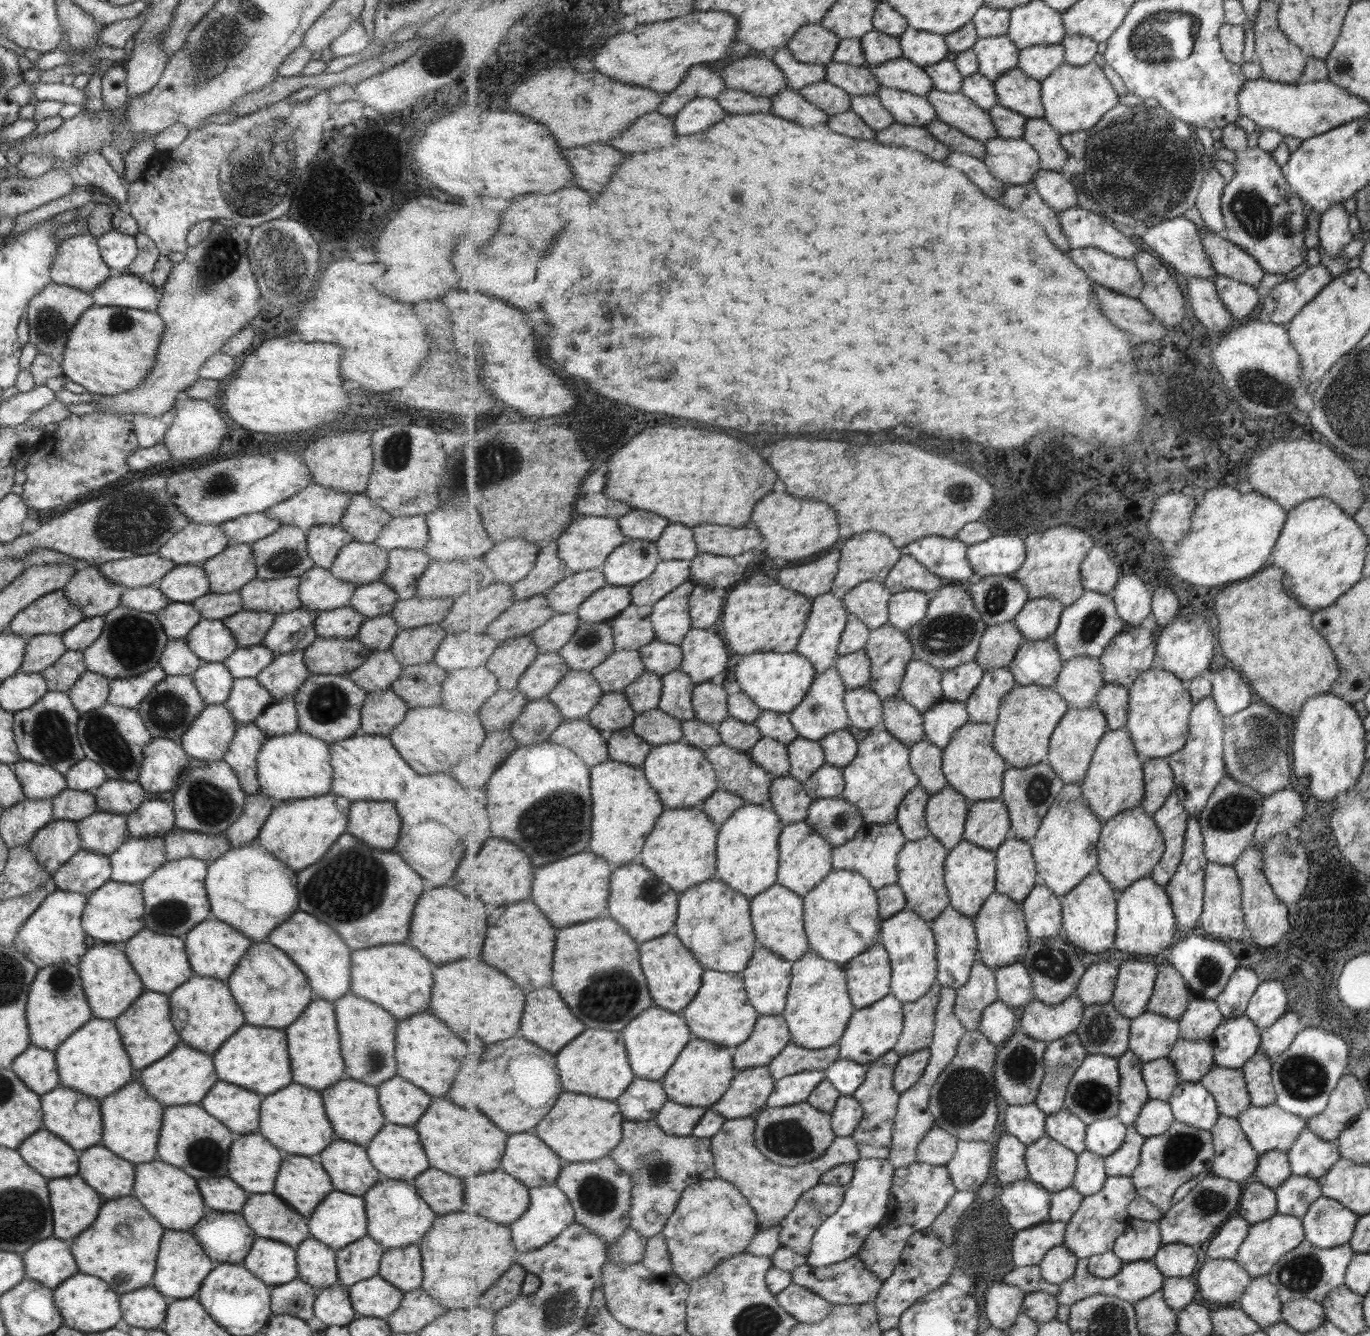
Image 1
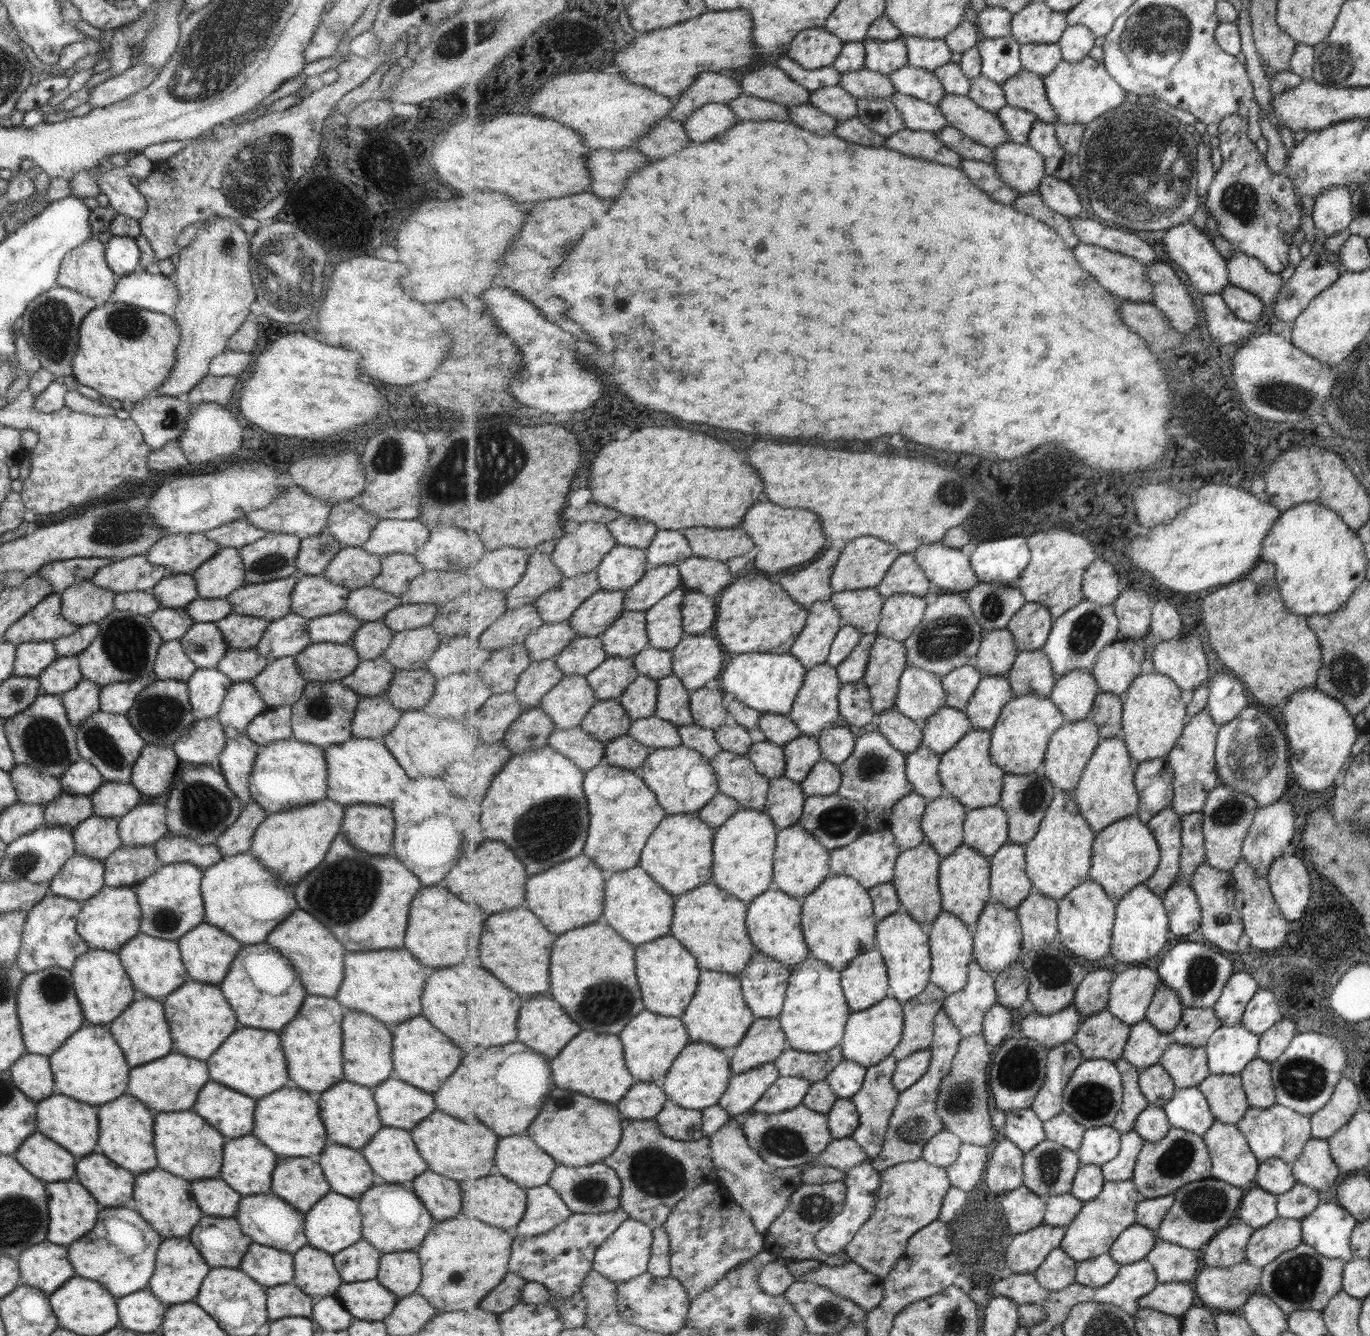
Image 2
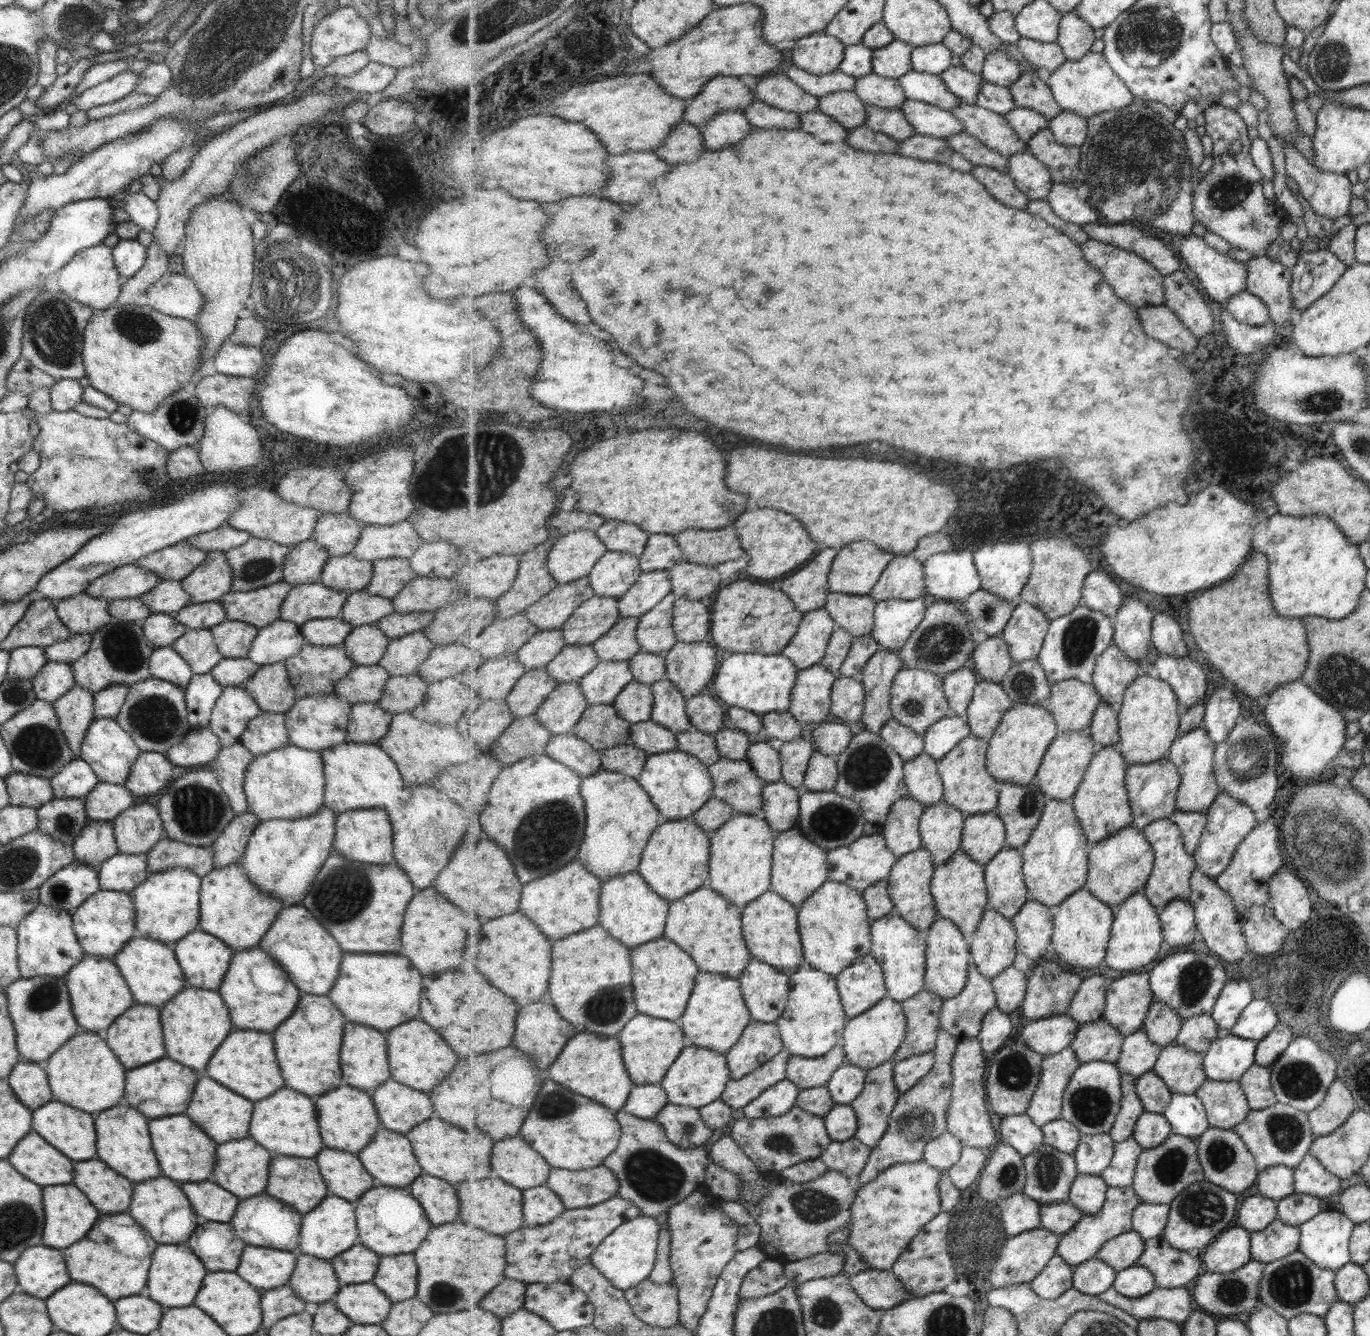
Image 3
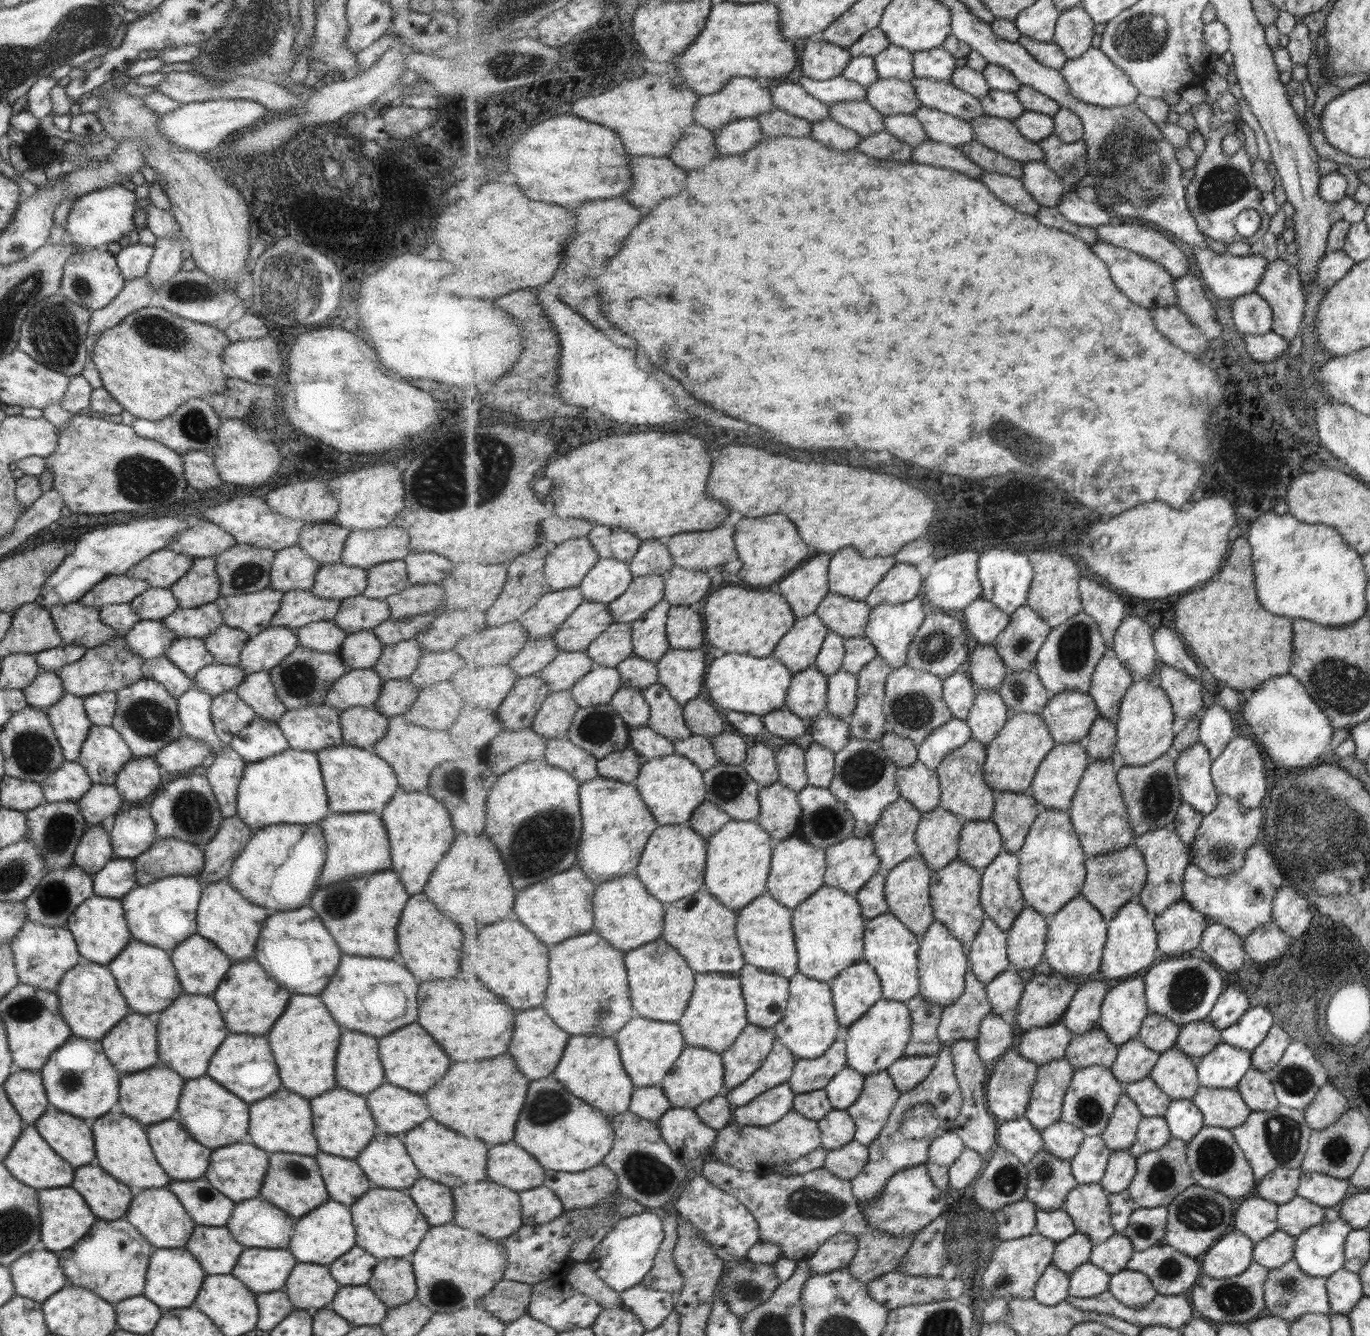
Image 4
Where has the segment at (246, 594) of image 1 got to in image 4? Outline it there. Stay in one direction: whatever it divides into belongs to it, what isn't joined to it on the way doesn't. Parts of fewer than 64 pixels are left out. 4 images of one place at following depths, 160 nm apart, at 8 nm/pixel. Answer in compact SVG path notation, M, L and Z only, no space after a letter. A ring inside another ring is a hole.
M263 588L249 594L219 596L214 600L222 616L222 624L237 628L250 637L270 627L270 618L277 612L282 593Z

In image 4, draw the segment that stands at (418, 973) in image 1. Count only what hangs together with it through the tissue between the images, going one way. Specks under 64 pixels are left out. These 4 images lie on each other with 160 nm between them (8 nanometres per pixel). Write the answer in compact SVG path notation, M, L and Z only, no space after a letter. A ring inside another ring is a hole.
M343 956L338 962L335 974L331 976L325 990L318 994L331 1018L341 1030L353 1030L373 1038L381 1038L394 1030L403 1028L417 1018L417 984L415 978L397 964L395 959L361 958L359 956ZM385 984L385 1012L375 1012L375 1018L369 1016L363 998L373 992L375 986Z

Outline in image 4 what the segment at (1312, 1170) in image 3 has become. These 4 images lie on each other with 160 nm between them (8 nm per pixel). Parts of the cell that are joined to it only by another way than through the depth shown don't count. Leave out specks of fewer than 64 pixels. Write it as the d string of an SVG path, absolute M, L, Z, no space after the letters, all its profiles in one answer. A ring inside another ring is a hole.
M1301 1172L1296 1196L1309 1199L1329 1211L1331 1206L1341 1202L1347 1192L1348 1181L1317 1172Z

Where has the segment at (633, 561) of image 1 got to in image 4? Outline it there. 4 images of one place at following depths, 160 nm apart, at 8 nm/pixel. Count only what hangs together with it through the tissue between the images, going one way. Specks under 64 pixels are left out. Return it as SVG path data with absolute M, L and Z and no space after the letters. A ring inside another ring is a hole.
M601 558L584 578L580 589L585 601L609 604L625 594L634 578L628 561Z

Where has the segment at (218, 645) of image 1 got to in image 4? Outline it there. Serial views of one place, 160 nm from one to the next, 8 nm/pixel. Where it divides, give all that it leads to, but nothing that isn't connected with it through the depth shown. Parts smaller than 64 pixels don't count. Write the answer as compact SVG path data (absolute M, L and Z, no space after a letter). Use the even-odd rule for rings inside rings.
M177 638L162 654L173 666L192 679L197 670L214 662L199 638Z

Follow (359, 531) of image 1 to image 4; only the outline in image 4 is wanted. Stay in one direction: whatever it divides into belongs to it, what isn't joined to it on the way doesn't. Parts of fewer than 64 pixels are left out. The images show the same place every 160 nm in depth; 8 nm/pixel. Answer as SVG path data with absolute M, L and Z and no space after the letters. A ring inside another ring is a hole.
M334 522L303 524L299 529L296 546L315 562L319 562L320 564L337 564L340 562L344 540L349 531L351 530L348 530L348 528L341 528Z

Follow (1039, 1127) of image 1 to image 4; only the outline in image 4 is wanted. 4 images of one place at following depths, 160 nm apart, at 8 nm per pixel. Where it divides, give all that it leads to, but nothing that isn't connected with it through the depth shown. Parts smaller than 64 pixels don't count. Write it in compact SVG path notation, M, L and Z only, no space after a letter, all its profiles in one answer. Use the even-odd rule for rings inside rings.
M1026 1116L1002 1123L998 1146L1016 1154L1025 1165L1045 1149L1042 1131L1037 1130Z

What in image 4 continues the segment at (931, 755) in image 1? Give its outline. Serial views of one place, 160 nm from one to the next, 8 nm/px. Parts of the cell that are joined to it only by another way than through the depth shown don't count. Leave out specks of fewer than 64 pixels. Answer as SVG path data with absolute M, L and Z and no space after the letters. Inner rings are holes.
M918 761L909 768L897 772L901 797L909 800L923 814L940 807L942 790L937 770L931 770Z

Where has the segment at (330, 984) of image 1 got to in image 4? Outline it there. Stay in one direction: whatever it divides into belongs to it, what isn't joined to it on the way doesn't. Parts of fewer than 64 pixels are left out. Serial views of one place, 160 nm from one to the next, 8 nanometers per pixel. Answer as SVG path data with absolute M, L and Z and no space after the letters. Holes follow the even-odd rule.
M299 908L291 912L275 912L273 916L265 918L254 946L254 954L259 966L285 990L315 996L325 988L327 978L337 968L341 952L323 928L321 920L305 920L305 916L317 914L311 908Z

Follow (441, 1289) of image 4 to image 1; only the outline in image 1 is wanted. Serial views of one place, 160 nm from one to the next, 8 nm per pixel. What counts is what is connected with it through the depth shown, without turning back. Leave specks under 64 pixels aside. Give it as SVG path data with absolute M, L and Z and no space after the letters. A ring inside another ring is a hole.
M457 1211L457 1214L445 1214L445 1216L435 1218L435 1222L427 1230L427 1234L420 1238L417 1246L422 1266L420 1290L431 1296L433 1300L437 1300L447 1311L468 1309L471 1306L477 1308L480 1298L503 1277L504 1272L514 1265L517 1256L510 1226L501 1226L479 1214L461 1214L461 1211Z

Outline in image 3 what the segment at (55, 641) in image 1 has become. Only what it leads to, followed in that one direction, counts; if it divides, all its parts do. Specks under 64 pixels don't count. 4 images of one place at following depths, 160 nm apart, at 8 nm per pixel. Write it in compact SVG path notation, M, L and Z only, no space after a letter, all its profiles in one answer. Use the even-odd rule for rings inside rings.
M23 646L8 651L6 676L19 680L31 680L34 674L47 662L44 649Z

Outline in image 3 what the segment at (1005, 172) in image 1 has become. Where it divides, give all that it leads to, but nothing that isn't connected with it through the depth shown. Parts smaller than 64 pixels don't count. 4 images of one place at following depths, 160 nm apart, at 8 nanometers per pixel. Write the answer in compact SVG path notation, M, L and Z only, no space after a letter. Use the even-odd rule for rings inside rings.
M1030 151L1011 156L1009 170L1008 173L1015 179L1017 188L1030 199L1046 200L1052 192L1054 180L1050 170Z

